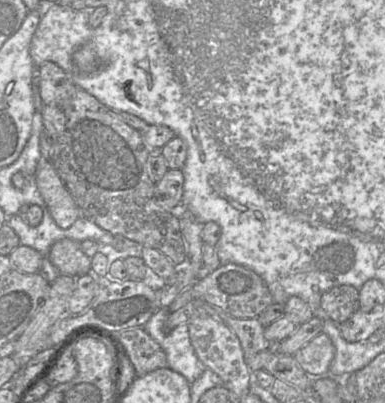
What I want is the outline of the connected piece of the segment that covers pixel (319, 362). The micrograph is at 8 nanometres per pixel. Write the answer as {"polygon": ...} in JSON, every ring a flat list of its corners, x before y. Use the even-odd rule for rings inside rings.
{"polygon":[[321,333,294,355,297,363,311,377,329,375,335,346,328,335]]}

